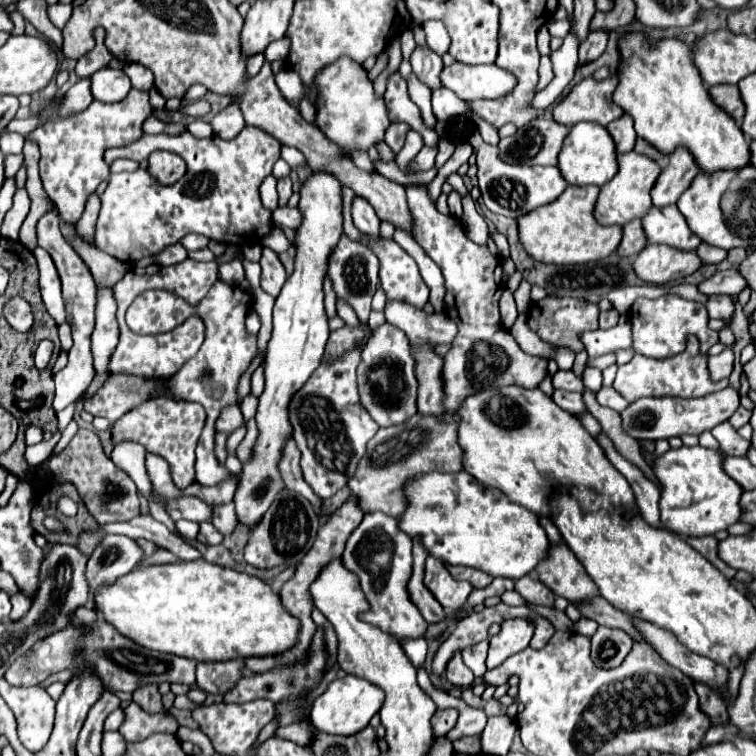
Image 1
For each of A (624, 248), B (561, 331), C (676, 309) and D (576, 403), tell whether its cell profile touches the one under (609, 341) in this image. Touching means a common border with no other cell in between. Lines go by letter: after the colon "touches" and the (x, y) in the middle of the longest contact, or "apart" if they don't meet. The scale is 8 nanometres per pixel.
A: apart
B: touches (583, 333)
C: touches (630, 329)
D: apart

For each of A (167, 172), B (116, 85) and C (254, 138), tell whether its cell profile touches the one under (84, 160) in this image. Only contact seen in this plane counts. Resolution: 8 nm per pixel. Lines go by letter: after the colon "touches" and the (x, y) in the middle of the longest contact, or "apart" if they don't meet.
A: apart
B: touches (112, 102)
C: touches (118, 146)

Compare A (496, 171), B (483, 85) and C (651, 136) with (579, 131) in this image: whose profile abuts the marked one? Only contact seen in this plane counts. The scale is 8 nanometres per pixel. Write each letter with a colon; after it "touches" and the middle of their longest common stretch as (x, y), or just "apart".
A: touches (562, 176)
B: apart
C: apart

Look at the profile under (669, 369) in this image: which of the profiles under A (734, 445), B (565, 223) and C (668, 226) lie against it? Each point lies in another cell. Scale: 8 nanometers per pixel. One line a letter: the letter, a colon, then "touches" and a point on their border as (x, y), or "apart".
A: apart
B: apart
C: apart

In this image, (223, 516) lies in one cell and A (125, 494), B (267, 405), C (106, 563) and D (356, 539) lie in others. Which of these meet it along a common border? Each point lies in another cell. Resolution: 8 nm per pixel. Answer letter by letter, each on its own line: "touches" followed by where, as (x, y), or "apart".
A: apart
B: touches (234, 512)
C: apart
D: apart

